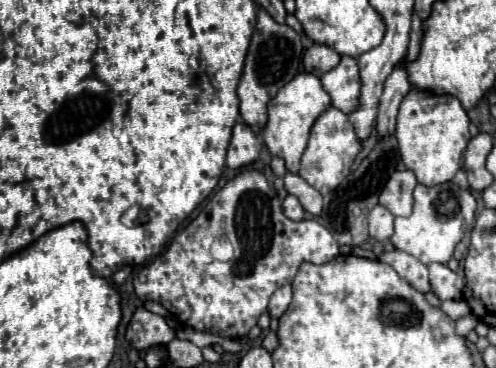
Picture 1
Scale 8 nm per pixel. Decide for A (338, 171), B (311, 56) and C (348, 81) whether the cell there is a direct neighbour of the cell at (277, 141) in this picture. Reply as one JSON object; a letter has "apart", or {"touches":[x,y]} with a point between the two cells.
{"A":{"touches":[308,138]},"B":{"touches":[311,72]},"C":{"touches":[326,89]}}

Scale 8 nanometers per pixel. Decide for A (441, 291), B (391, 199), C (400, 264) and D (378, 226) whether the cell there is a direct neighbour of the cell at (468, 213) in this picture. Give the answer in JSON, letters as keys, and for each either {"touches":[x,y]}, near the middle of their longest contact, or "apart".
{"A":{"touches":[437,262]},"B":{"touches":[412,205]},"C":{"touches":[410,254]},"D":{"touches":[393,230]}}

